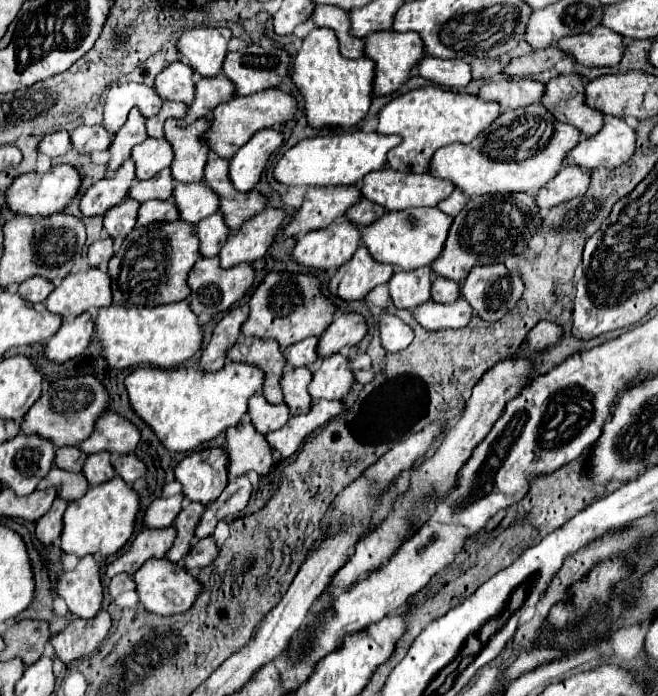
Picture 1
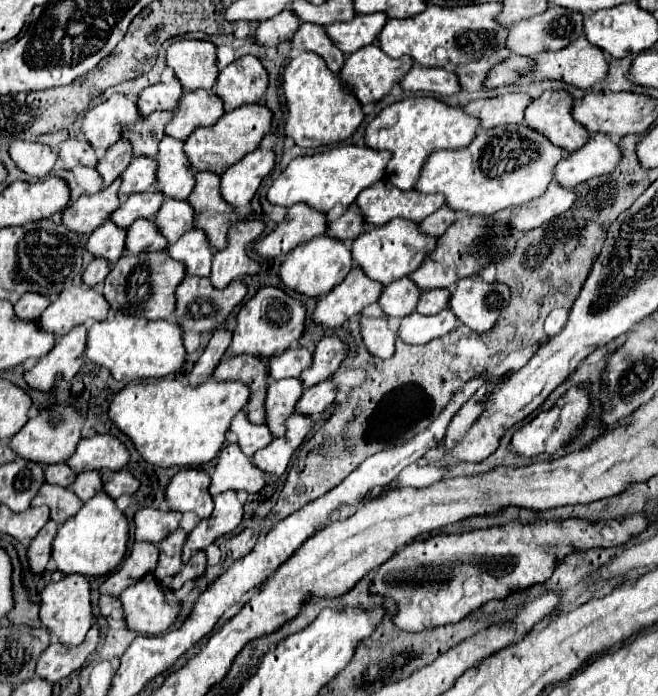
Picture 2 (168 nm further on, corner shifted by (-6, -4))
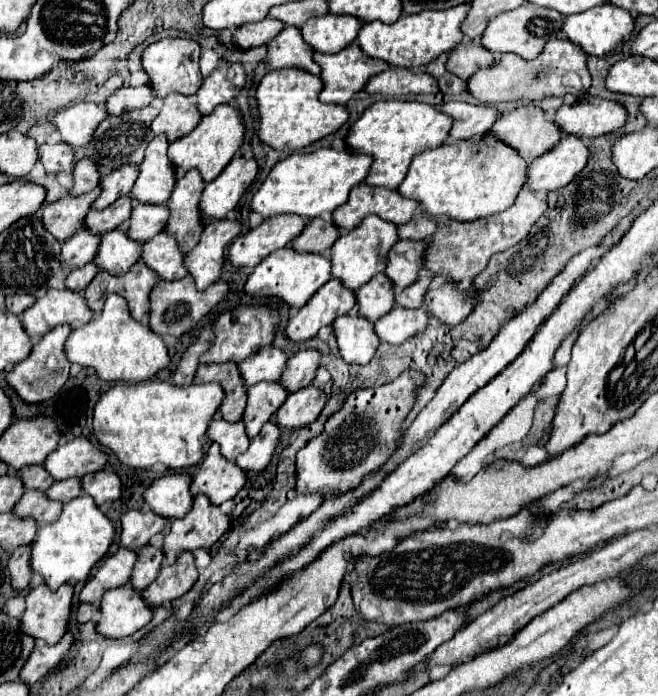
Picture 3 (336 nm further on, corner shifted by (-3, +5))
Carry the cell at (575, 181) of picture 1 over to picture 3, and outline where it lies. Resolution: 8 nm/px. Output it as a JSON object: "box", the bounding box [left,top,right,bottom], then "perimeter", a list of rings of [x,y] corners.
{"box":[426,188,548,282],"perimeter":[[[524,188],[516,202],[500,212],[500,214],[492,214],[488,218],[480,218],[474,222],[452,222],[450,224],[450,232],[444,230],[436,230],[436,234],[428,240],[428,252],[426,252],[426,268],[436,272],[436,274],[446,274],[452,280],[460,282],[468,276],[474,276],[478,272],[484,270],[484,266],[488,264],[488,258],[500,250],[508,250],[510,246],[514,246],[516,242],[520,242],[528,230],[534,226],[534,222],[546,214],[548,210],[548,200],[546,196],[536,196],[534,190]]]}

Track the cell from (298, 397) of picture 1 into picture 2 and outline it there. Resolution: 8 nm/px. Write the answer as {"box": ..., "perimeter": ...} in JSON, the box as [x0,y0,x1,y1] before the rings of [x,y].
{"box":[265,379,303,437],"perimeter":[[[281,379],[267,383],[267,399],[265,399],[265,411],[267,411],[267,427],[271,427],[271,435],[281,437],[285,433],[285,421],[293,413],[295,403],[299,401],[303,393],[303,385],[299,379]]]}

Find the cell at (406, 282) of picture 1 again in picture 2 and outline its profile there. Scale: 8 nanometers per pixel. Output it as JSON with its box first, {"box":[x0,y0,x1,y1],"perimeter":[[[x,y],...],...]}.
{"box":[379,277,419,317],"perimeter":[[[407,277],[397,279],[395,283],[389,283],[383,287],[381,297],[379,297],[379,307],[387,317],[405,317],[415,311],[417,301],[419,301],[419,289],[415,283],[411,283]]]}

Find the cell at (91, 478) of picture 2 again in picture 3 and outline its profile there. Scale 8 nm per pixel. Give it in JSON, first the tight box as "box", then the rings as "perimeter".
{"box":[48,478,82,502],"perimeter":[[[68,478],[68,480],[58,480],[48,488],[50,498],[60,500],[60,502],[70,502],[76,496],[82,494],[82,480],[80,478]]]}

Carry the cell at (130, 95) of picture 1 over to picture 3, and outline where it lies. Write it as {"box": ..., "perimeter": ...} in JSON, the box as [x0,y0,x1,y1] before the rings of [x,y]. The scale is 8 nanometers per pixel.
{"box":[52,102,108,148],"perimeter":[[[78,102],[70,108],[58,110],[52,122],[58,126],[64,142],[72,144],[74,148],[80,148],[80,146],[88,146],[98,124],[106,116],[108,116],[108,110],[104,104]]]}

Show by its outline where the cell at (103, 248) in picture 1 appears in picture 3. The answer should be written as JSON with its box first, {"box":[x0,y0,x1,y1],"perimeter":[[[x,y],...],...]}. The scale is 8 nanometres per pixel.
{"box":[66,262,98,292],"perimeter":[[[88,262],[88,266],[72,270],[70,276],[66,278],[66,288],[74,290],[74,292],[84,292],[88,282],[96,276],[96,272],[98,272],[98,266],[94,266],[92,262]]]}

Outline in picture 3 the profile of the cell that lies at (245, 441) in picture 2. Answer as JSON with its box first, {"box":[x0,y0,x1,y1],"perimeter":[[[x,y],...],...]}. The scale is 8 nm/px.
{"box":[208,414,250,460],"perimeter":[[[216,414],[216,418],[210,422],[208,438],[220,444],[222,454],[228,460],[236,460],[250,446],[250,436],[246,434],[244,422],[226,422],[220,414]]]}

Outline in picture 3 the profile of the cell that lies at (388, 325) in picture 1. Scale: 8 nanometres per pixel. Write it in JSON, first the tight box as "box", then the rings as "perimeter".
{"box":[334,314,380,364],"perimeter":[[[346,314],[336,318],[334,334],[338,340],[344,362],[368,364],[380,346],[380,338],[374,330],[374,322],[360,314]]]}

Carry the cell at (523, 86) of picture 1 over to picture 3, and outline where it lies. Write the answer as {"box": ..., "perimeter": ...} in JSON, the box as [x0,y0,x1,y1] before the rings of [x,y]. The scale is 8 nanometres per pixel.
{"box":[442,102,498,142],"perimeter":[[[446,102],[446,104],[442,104],[442,110],[454,118],[454,124],[450,130],[452,142],[480,138],[498,120],[496,106],[468,104],[468,102]]]}

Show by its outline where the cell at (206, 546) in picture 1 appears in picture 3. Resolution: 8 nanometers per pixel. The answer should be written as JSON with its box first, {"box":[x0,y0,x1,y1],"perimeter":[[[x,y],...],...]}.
{"box":[144,552,198,606],"perimeter":[[[184,552],[180,554],[174,566],[162,566],[158,578],[144,590],[144,600],[150,606],[166,604],[186,594],[196,582],[196,578],[198,578],[198,570],[194,562],[194,554]]]}

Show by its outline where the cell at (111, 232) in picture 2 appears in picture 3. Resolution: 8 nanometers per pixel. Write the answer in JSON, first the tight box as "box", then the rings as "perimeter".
{"box":[62,230,102,268],"perimeter":[[[78,230],[72,238],[68,238],[62,246],[62,262],[68,268],[80,268],[96,258],[96,250],[100,246],[102,234],[94,234],[90,230]]]}

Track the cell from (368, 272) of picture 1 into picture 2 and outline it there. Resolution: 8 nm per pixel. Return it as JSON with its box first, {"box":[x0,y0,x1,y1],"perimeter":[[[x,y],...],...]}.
{"box":[311,267,383,329],"perimeter":[[[353,267],[343,283],[317,301],[311,319],[323,329],[341,327],[349,317],[359,315],[363,307],[375,303],[381,295],[381,289],[383,287],[367,279],[359,267]]]}

